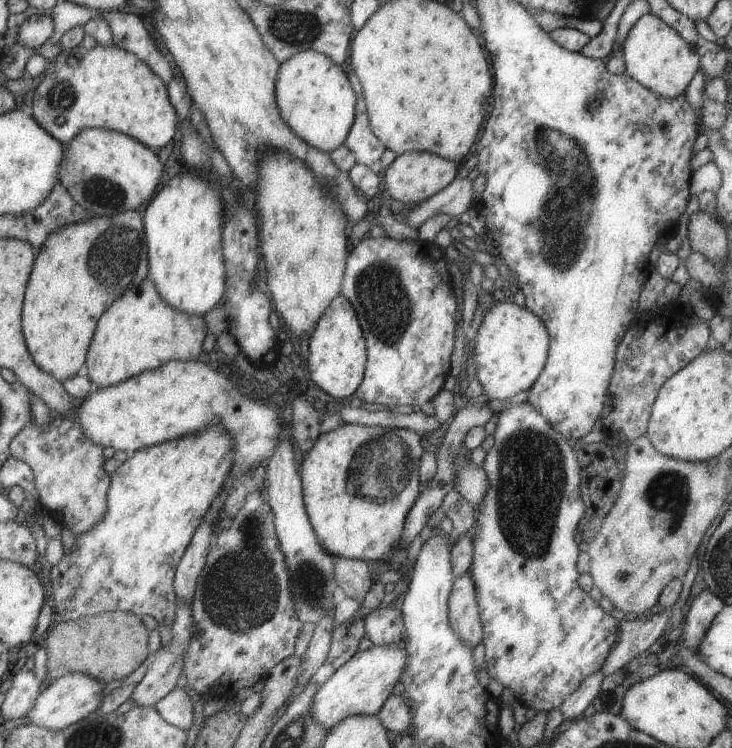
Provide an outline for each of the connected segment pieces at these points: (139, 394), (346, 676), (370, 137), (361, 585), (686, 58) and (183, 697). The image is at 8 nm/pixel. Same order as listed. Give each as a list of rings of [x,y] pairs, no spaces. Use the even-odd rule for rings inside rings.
[[[200,359],[198,361],[170,361],[154,370],[141,372],[112,386],[93,388],[83,398],[77,420],[82,432],[94,444],[102,445],[104,448],[111,446],[115,450],[124,450],[130,455],[137,450],[166,442],[167,439],[199,433],[205,429],[206,425],[211,425],[216,421],[221,422],[234,443],[233,467],[225,483],[228,487],[244,471],[266,464],[270,460],[281,441],[281,426],[284,419],[280,418],[276,412],[272,412],[270,408],[242,396],[226,376],[214,370],[214,366],[211,366],[208,361]]]
[[[402,638],[393,645],[374,645],[367,650],[359,650],[345,662],[318,689],[314,695],[312,710],[317,723],[327,728],[352,715],[377,715],[394,686],[401,680],[407,665],[407,640]]]
[[[353,70],[347,74],[352,88],[357,94],[355,121],[348,133],[345,145],[355,154],[358,164],[368,166],[381,179],[384,178],[385,168],[381,163],[381,156],[386,150],[384,143],[374,134],[369,121],[367,102],[363,93],[363,86],[359,76]]]
[[[335,558],[336,580],[348,597],[362,603],[366,593],[374,586],[375,572],[371,564],[362,559]]]
[[[652,13],[645,14],[629,30],[624,44],[622,57],[625,72],[635,81],[656,91],[664,98],[674,98],[686,93],[686,88],[701,68],[700,55],[667,22]]]
[[[180,686],[169,692],[162,700],[159,700],[154,708],[168,724],[182,730],[188,731],[194,724],[192,699]]]

